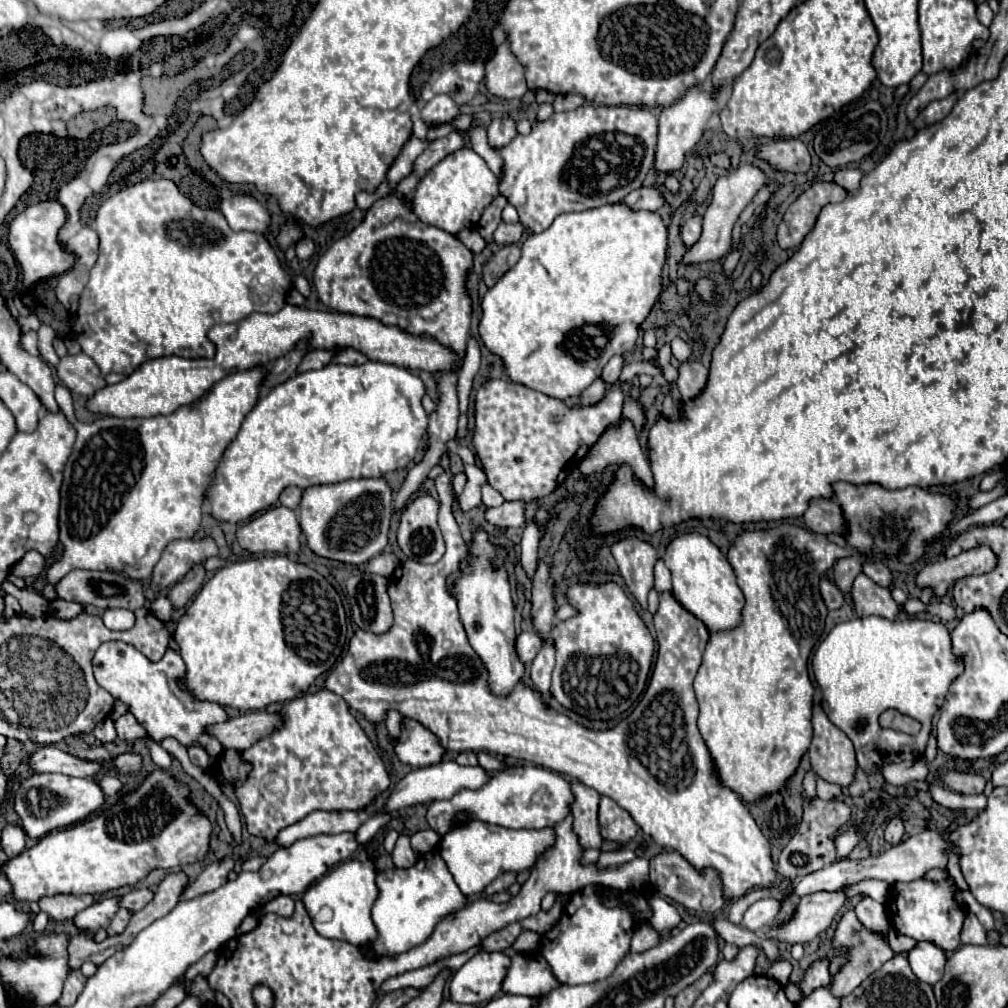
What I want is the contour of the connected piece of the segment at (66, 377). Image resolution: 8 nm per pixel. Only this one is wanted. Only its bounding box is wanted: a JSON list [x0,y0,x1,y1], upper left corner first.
[56,353,106,397]

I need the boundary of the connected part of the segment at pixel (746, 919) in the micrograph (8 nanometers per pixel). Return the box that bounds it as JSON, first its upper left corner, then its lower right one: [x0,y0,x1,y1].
[740,897,782,931]

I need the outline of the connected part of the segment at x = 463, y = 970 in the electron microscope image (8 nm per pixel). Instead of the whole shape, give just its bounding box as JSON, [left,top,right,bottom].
[450,951,510,1005]

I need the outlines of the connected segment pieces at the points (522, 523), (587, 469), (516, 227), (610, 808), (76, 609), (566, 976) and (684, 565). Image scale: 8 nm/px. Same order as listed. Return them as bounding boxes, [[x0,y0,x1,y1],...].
[[486,501,526,527],[580,421,654,489],[492,223,524,245],[598,797,638,843],[50,599,82,621],[540,885,636,985],[664,533,744,631]]

